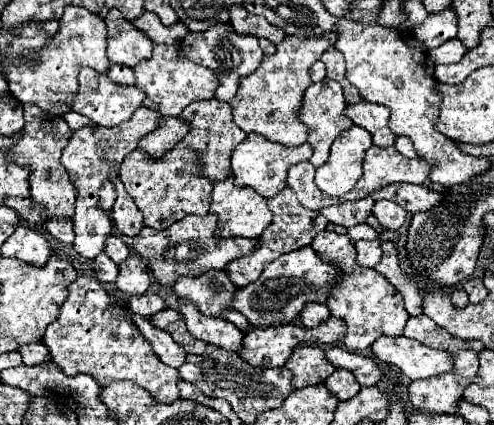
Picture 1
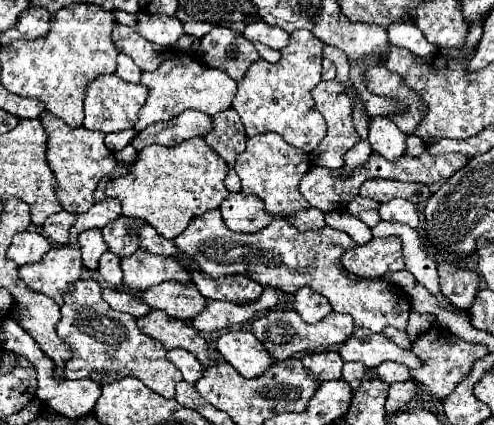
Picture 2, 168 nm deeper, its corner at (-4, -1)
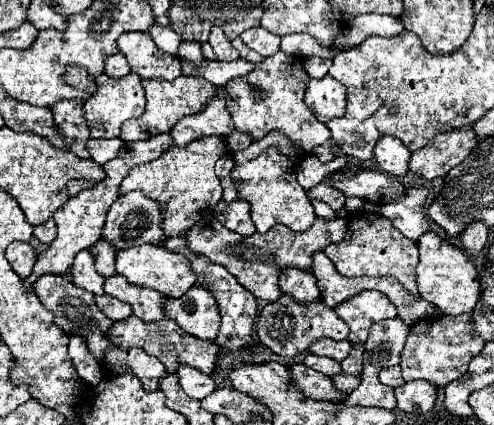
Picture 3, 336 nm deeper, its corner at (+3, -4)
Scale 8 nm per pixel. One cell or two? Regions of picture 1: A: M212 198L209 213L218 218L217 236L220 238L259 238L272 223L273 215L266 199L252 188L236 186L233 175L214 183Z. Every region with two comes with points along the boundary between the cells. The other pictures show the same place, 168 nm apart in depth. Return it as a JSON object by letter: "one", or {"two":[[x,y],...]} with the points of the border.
{"A":"one"}

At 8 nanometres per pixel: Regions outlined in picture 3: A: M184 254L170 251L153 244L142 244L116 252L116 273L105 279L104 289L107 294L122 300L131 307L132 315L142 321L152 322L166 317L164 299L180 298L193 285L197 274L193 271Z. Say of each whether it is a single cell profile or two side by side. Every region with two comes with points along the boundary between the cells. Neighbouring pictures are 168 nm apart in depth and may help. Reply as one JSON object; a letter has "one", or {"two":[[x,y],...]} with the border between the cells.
{"A":{"two":[[115,273],[119,273],[134,285],[152,288],[166,296]]}}

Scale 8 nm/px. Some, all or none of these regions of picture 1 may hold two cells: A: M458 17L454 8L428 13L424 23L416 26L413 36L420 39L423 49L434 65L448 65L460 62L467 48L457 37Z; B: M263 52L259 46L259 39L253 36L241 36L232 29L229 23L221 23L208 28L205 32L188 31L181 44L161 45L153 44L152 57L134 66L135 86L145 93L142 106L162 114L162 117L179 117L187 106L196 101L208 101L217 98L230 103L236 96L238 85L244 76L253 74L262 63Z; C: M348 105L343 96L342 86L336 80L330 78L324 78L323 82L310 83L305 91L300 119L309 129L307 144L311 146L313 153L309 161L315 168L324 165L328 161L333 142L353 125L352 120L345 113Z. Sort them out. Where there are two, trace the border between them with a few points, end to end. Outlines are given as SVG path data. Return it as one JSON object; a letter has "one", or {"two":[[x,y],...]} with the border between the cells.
{"A":{"two":[[456,37],[441,44],[427,51]]},"B":{"two":[[181,44],[180,48],[192,61],[203,64],[217,76],[219,85],[215,97]]},"C":"one"}

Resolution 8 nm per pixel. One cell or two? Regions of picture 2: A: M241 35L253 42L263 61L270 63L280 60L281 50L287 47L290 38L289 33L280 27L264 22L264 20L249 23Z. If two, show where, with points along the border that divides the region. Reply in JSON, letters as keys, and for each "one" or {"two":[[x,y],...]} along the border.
{"A":{"two":[[253,42],[262,42],[265,45],[280,50]]}}

